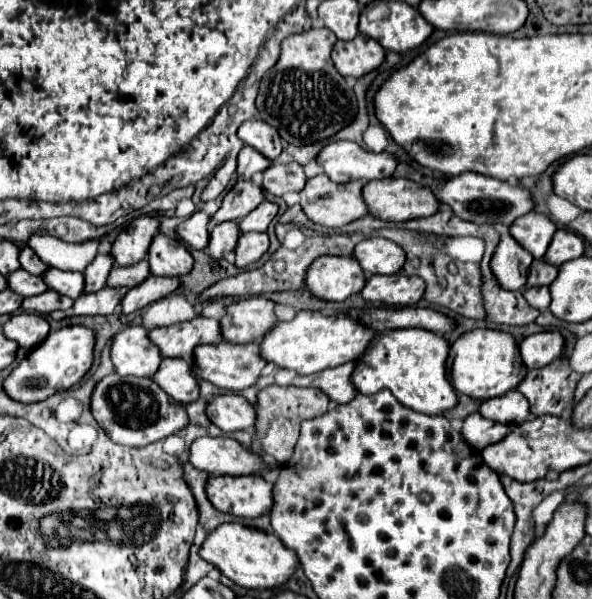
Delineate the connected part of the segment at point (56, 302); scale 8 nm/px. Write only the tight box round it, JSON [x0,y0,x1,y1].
[23,289,73,315]

